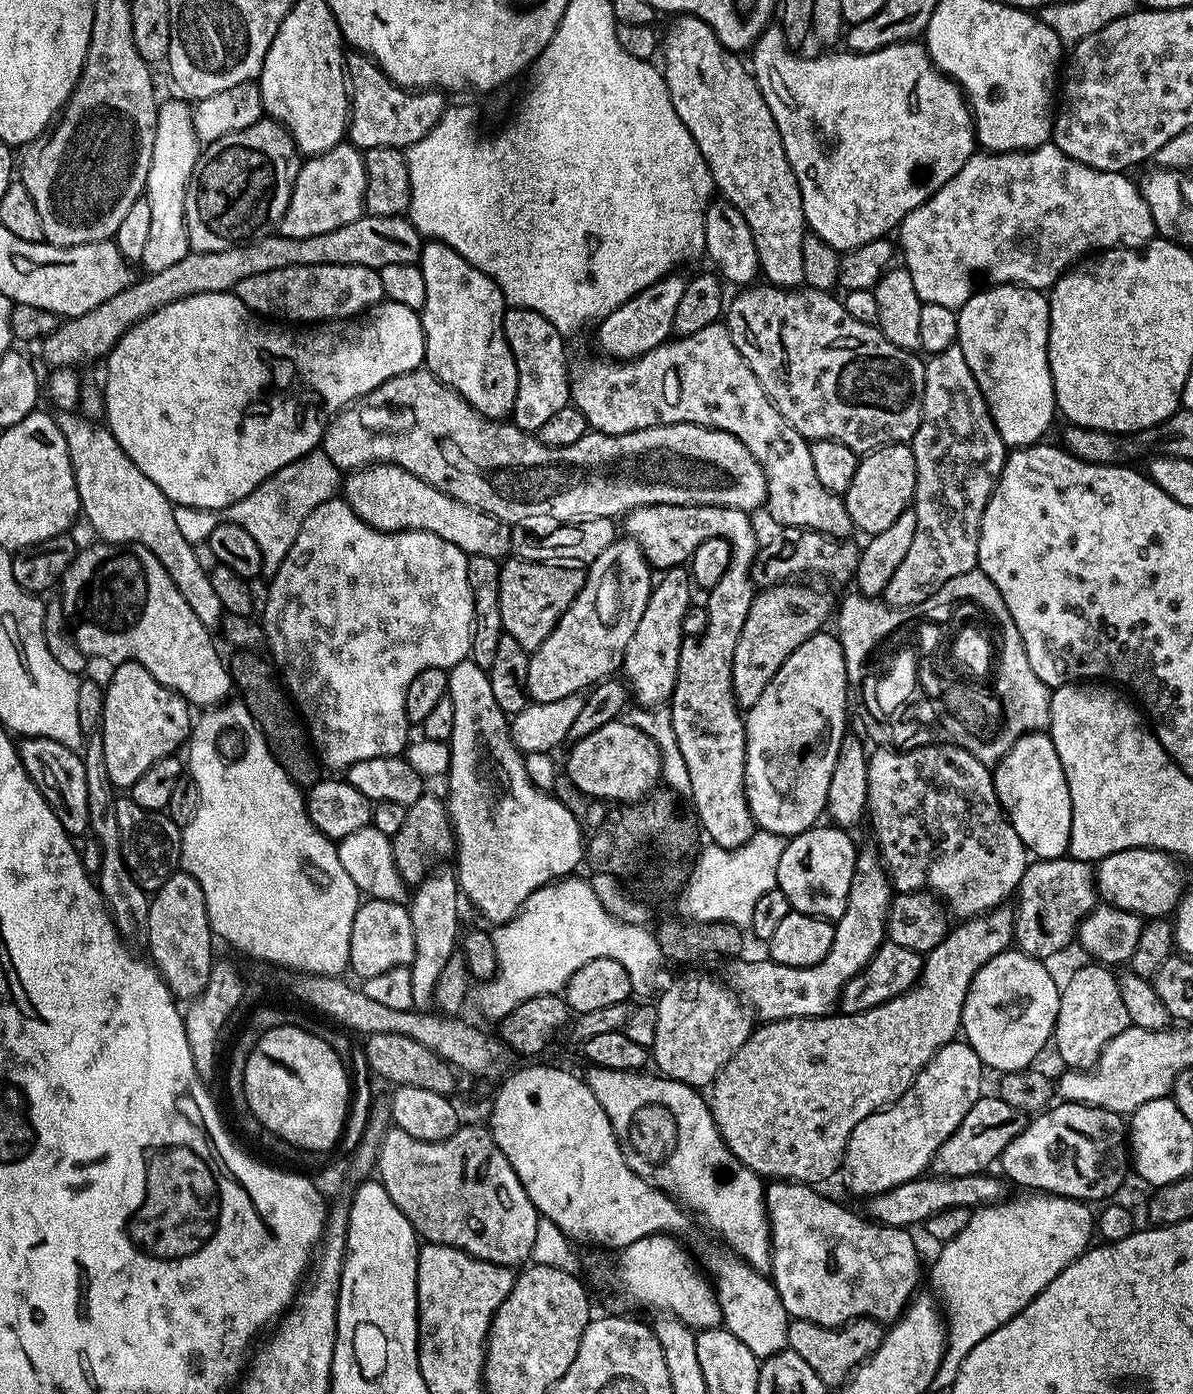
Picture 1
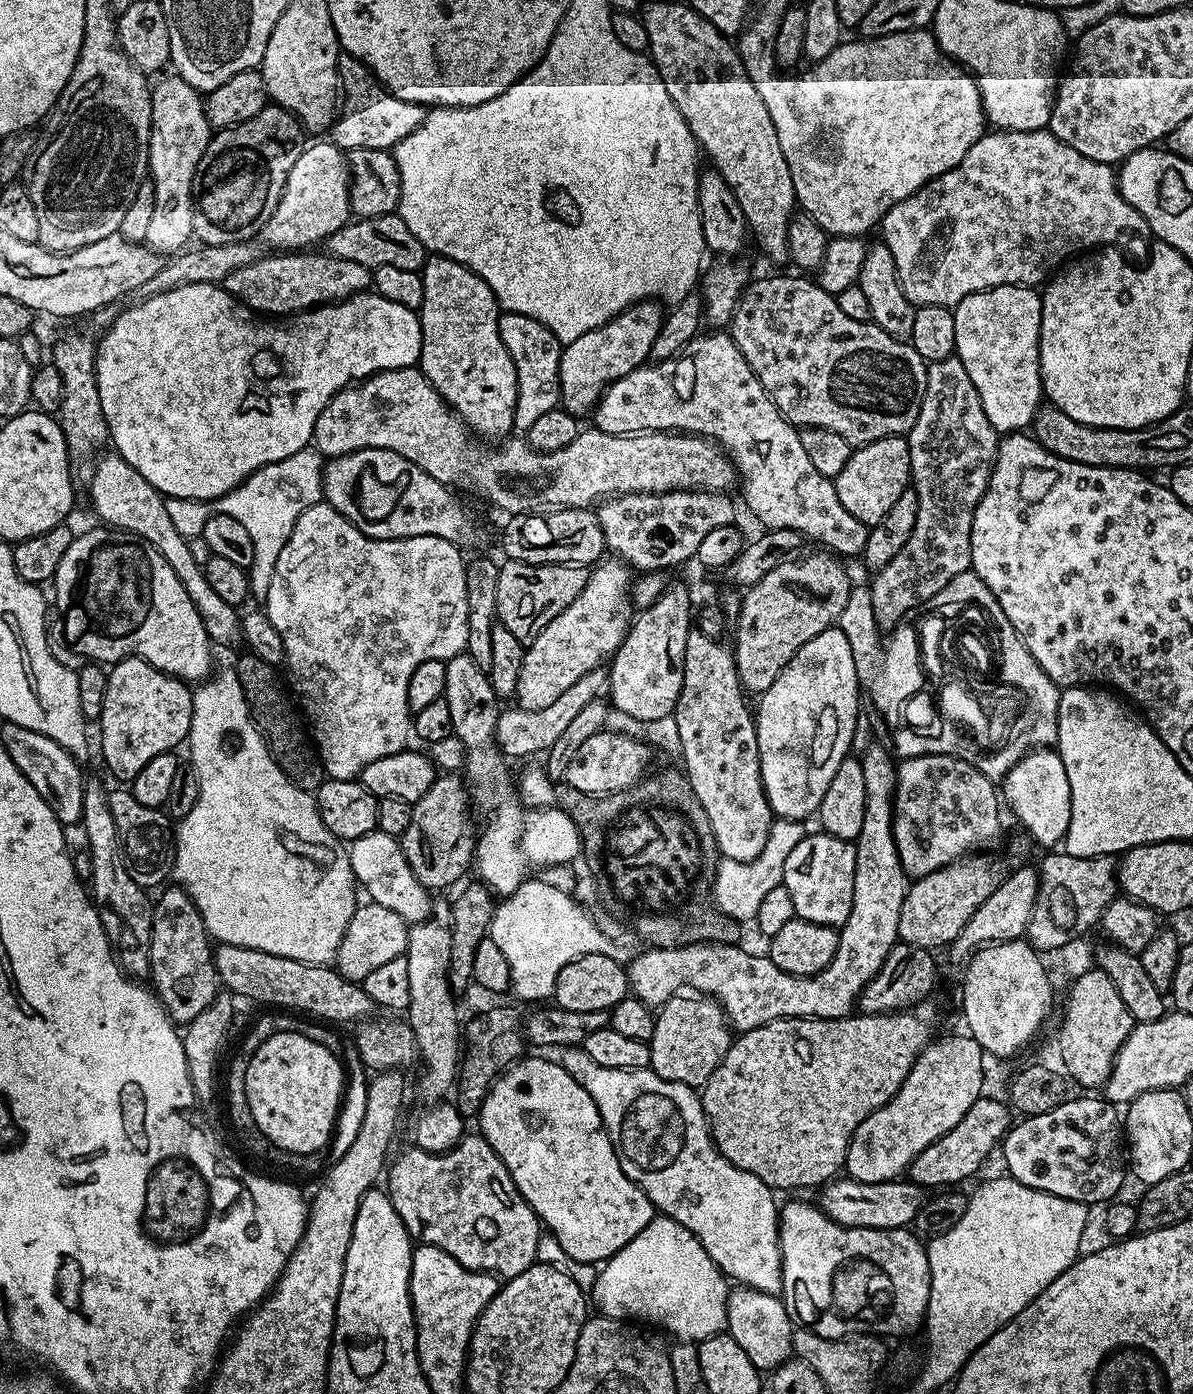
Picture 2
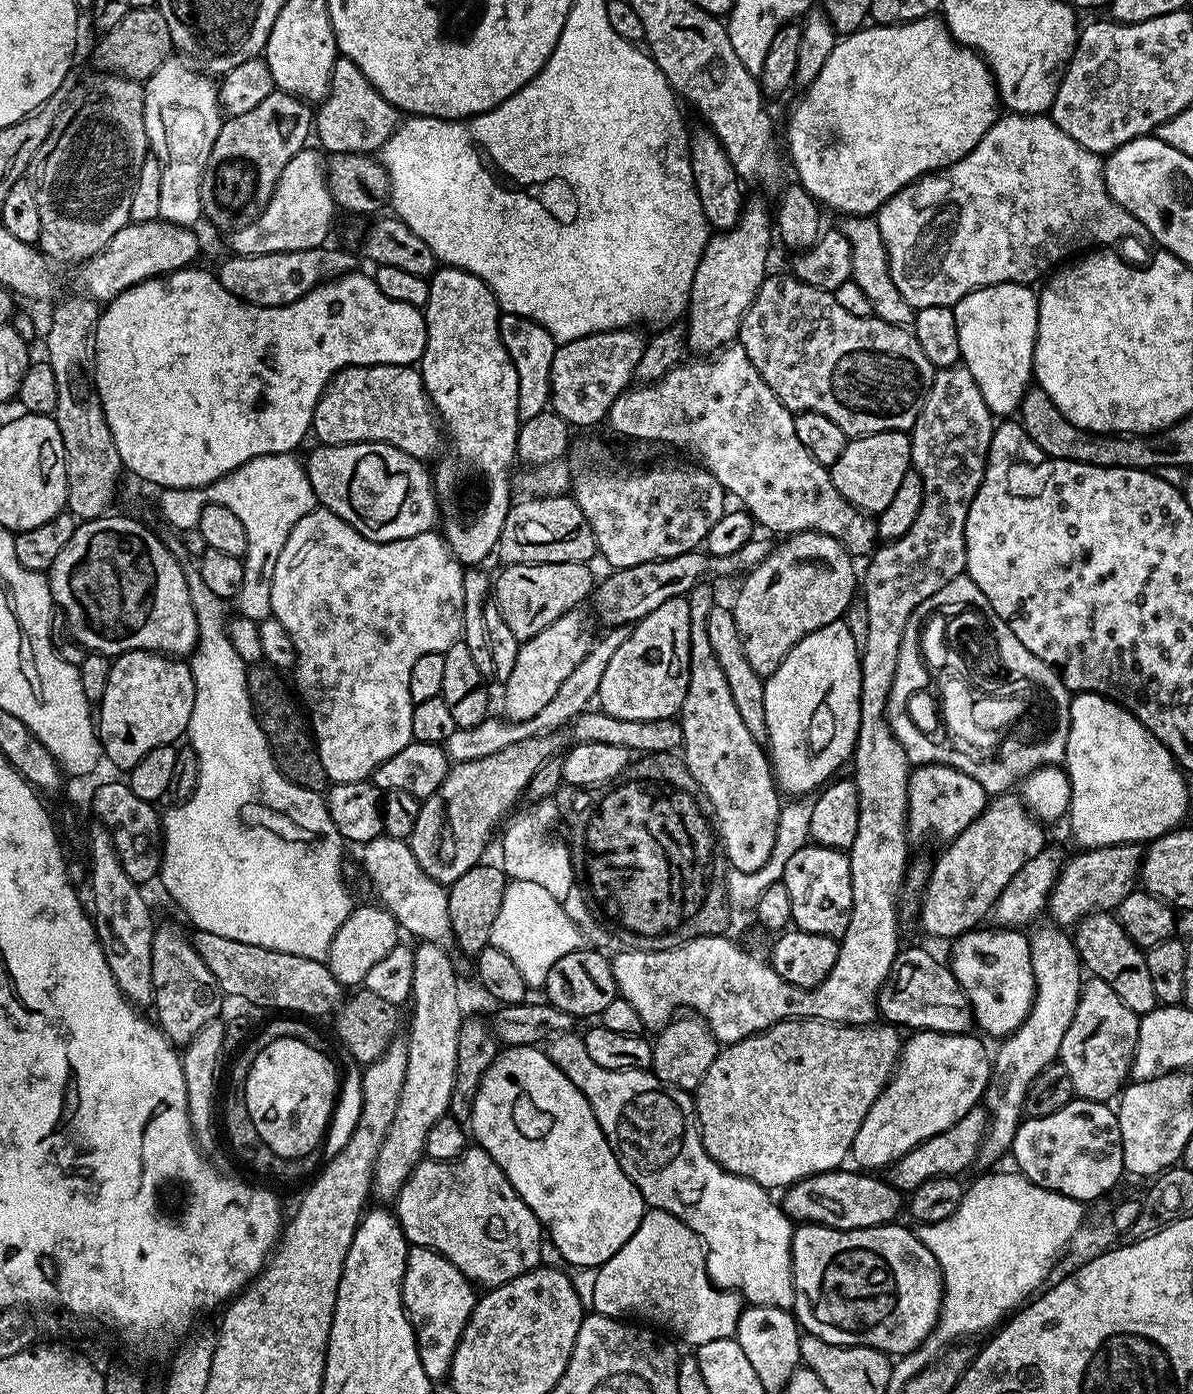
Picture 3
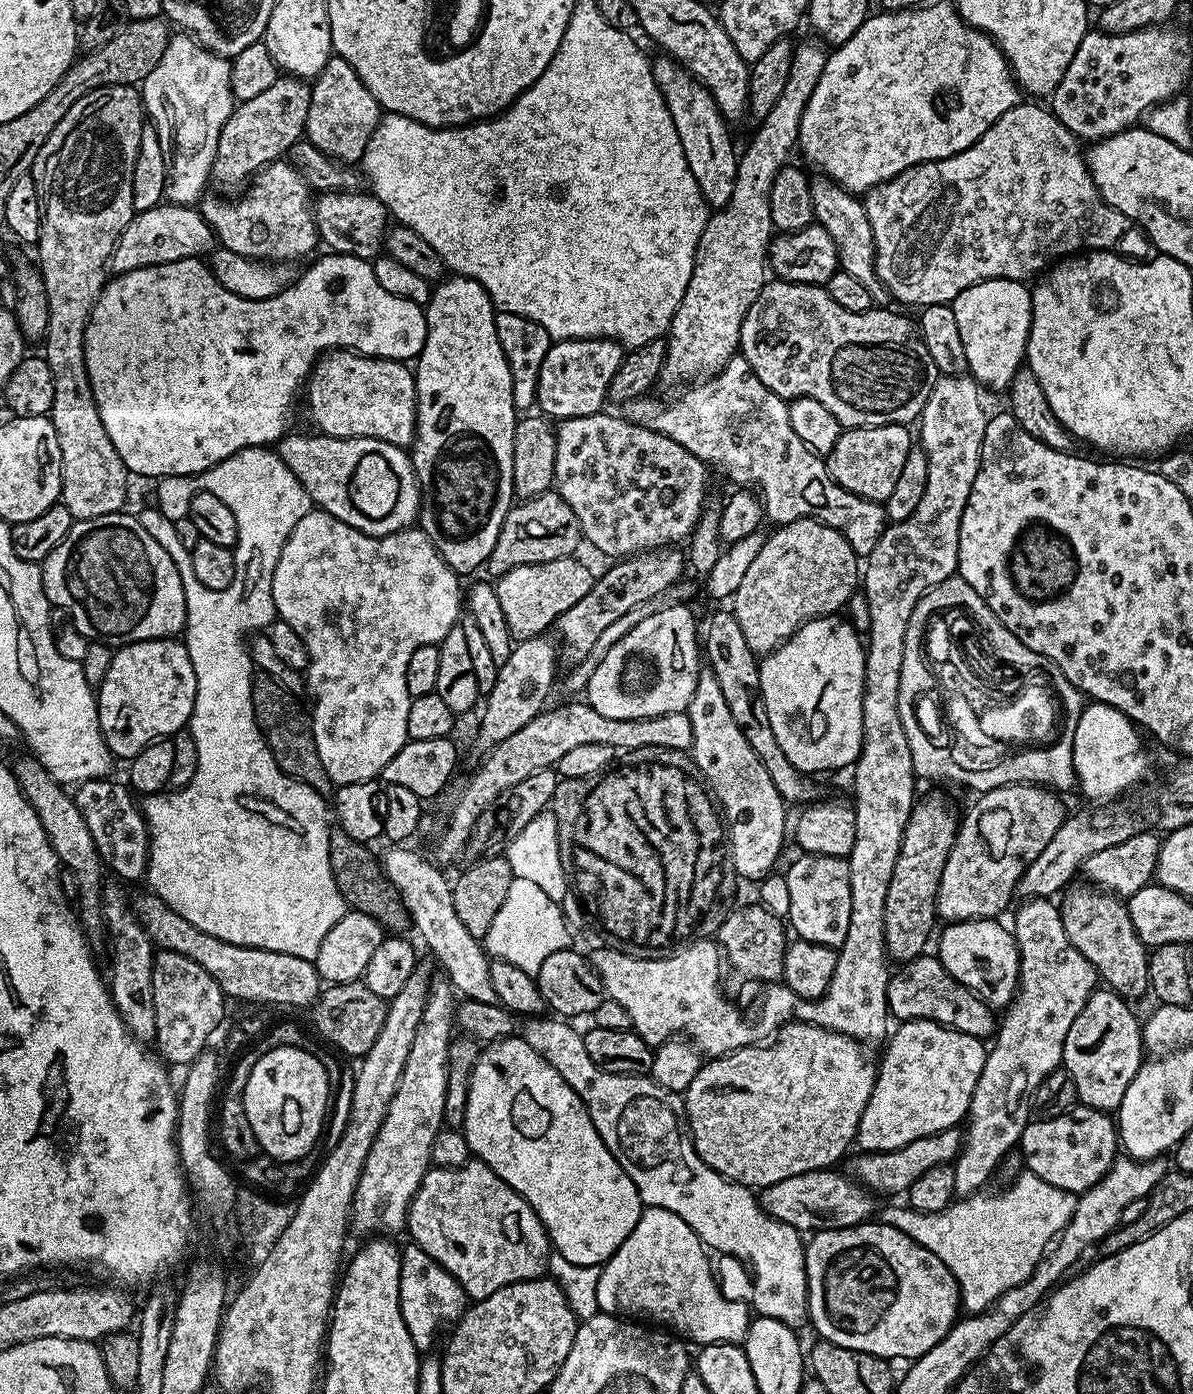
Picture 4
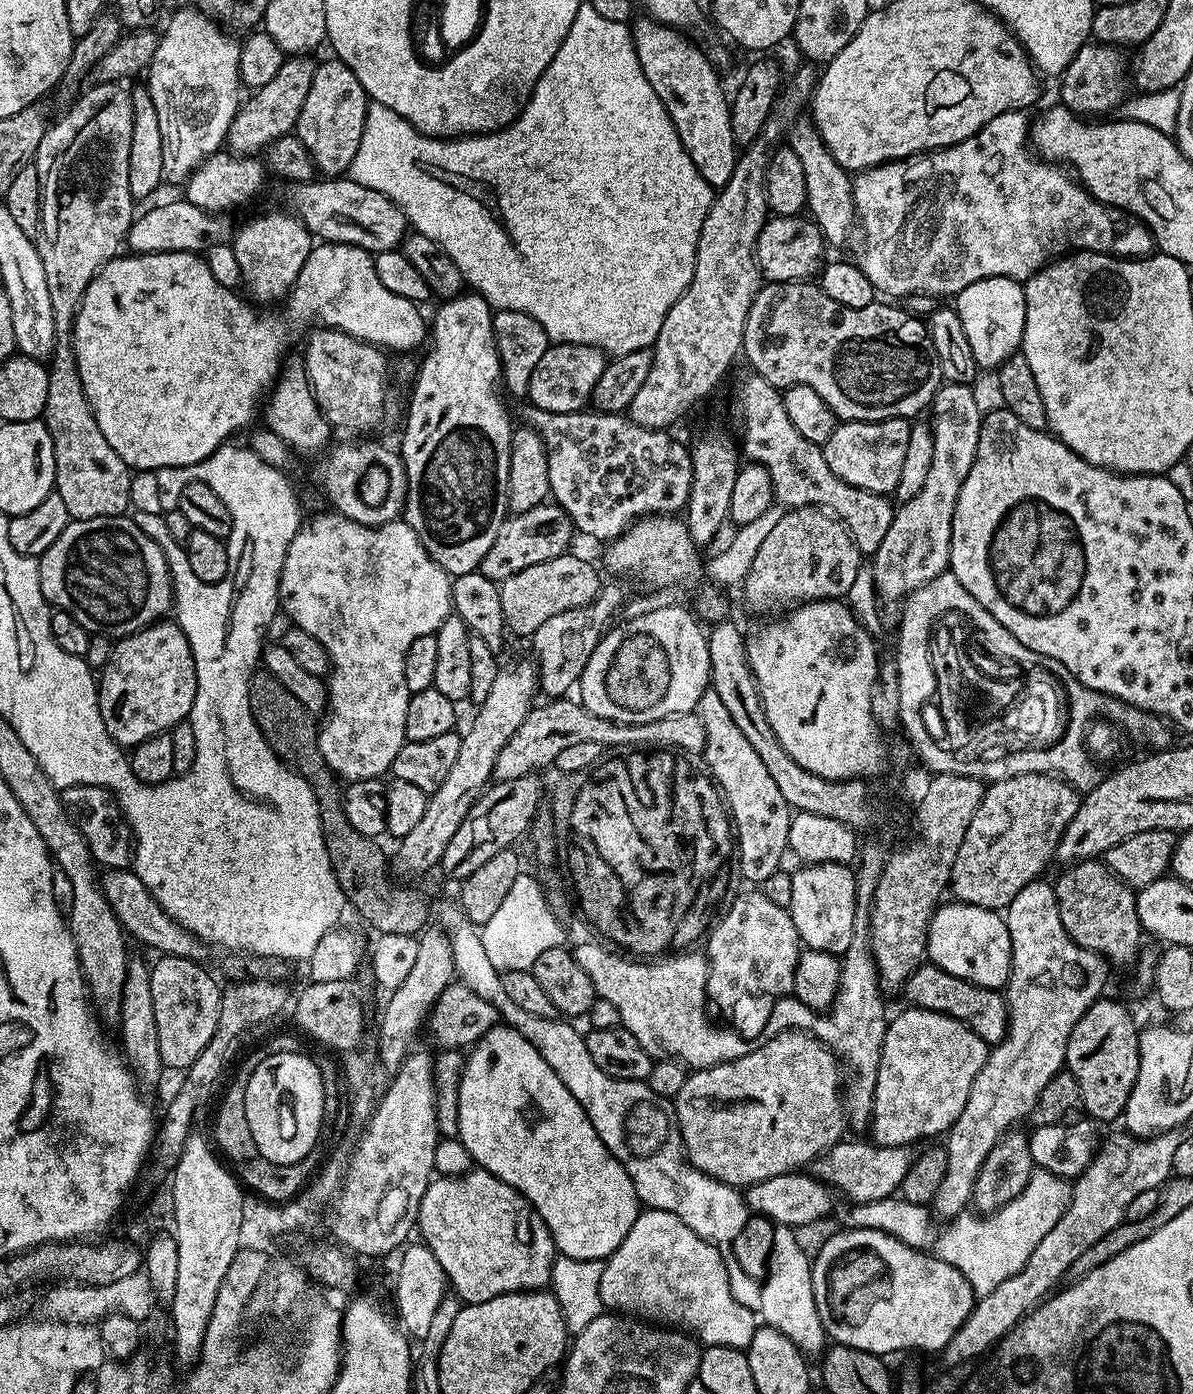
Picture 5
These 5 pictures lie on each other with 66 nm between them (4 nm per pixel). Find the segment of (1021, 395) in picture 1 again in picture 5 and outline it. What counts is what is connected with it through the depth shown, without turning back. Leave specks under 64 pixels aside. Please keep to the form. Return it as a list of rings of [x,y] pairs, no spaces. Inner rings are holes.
[[[1005,276],[982,278],[966,286],[966,290],[957,292],[954,304],[960,310],[984,308],[984,333],[981,336],[972,334],[968,338],[970,350],[974,350],[974,358],[981,369],[995,370],[1021,351],[1026,324],[1026,298],[1021,281],[1011,280]]]

